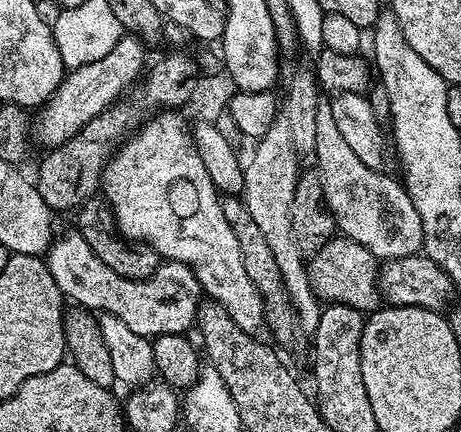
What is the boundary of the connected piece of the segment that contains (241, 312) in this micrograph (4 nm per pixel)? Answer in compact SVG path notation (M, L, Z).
M175 110L152 115L138 132L127 137L115 149L115 155L107 161L107 168L103 172L102 195L111 205L115 224L126 239L153 246L164 261L176 260L188 264L204 293L225 306L225 310L229 310L229 318L233 318L241 330L252 334L262 333L265 328L263 299L245 271L245 262L241 262L241 246L237 246L233 229L229 227L229 222L225 222L221 193L213 186L213 178L209 178L209 170L205 170L205 162L201 162L201 154L195 145L194 135L189 131L189 124L187 128L179 115Z

